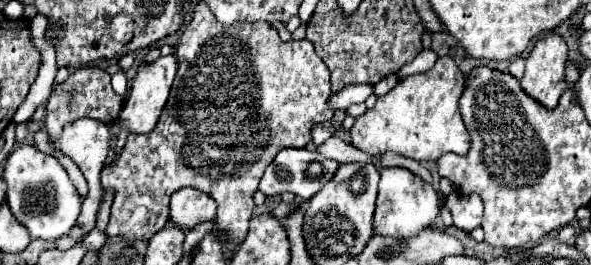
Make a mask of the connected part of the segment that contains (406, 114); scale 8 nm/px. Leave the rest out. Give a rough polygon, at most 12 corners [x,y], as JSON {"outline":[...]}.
{"outline":[[454,59],[398,81],[356,119],[352,145],[414,161],[464,155]]}

